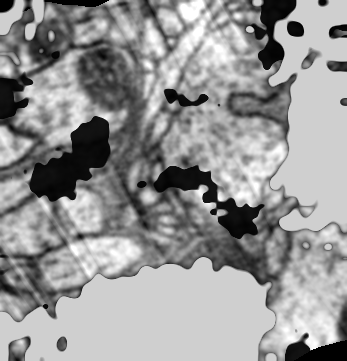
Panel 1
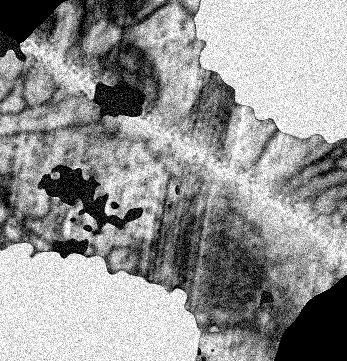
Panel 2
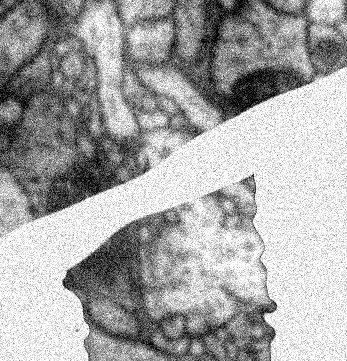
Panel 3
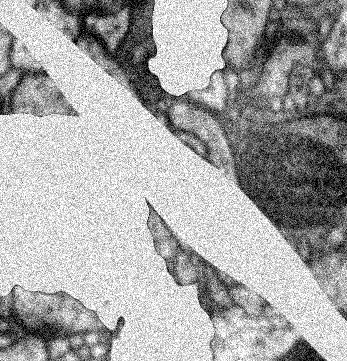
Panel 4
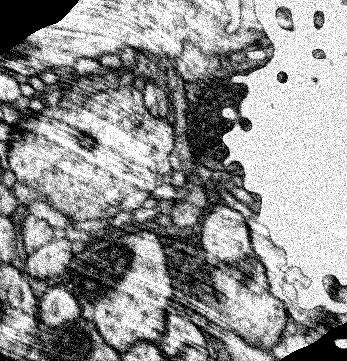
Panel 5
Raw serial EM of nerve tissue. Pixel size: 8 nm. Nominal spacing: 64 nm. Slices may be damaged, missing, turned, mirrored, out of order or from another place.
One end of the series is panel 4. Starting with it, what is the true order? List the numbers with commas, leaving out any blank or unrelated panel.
4, 5, 2, 1, 3

